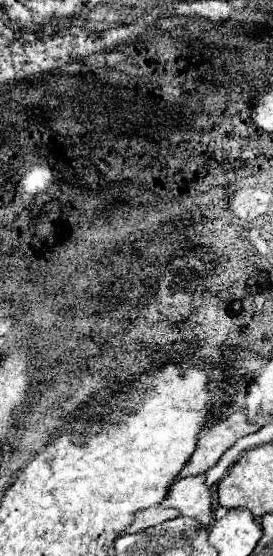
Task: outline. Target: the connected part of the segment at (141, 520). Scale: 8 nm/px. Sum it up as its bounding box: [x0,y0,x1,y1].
[122,507,178,535]

